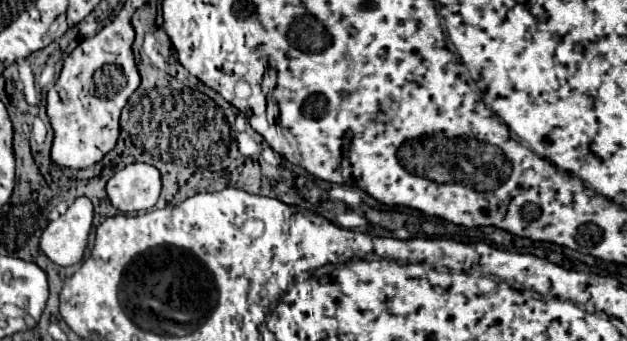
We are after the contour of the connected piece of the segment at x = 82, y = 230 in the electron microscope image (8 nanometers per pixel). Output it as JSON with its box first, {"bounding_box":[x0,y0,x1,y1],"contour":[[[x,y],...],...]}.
{"bounding_box":[39,197,93,265],"contour":[[[77,197],[65,215],[51,221],[39,241],[41,251],[57,265],[75,265],[87,247],[93,223],[93,205],[87,197]]]}

